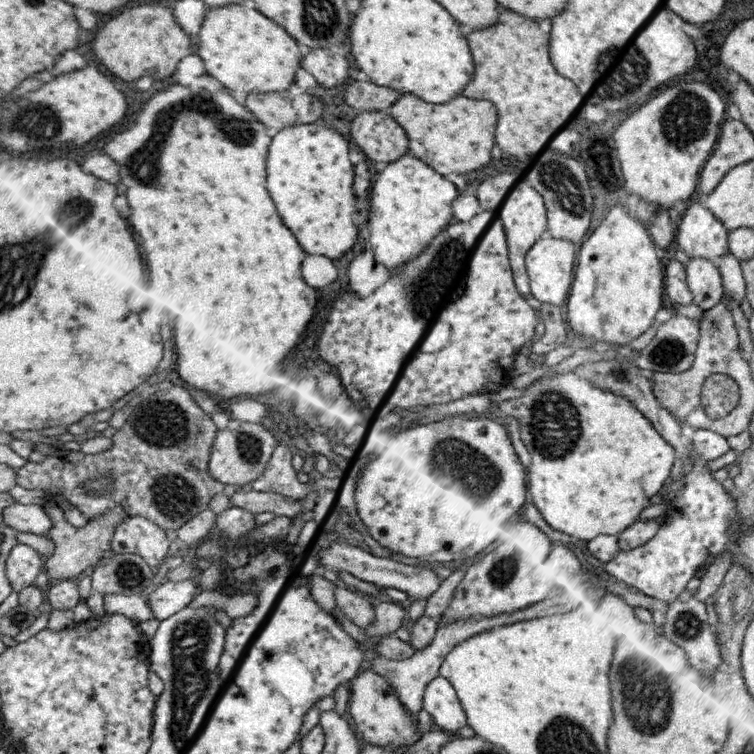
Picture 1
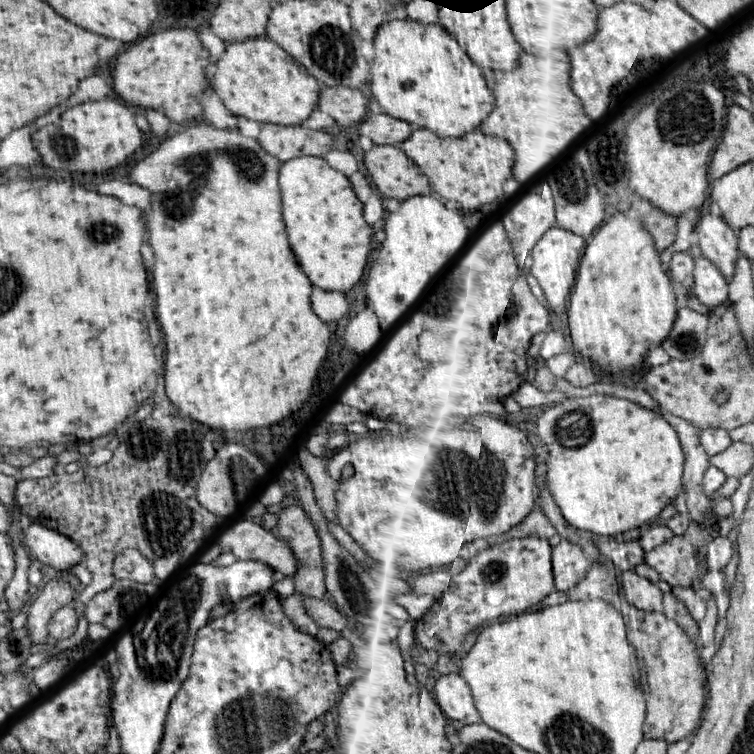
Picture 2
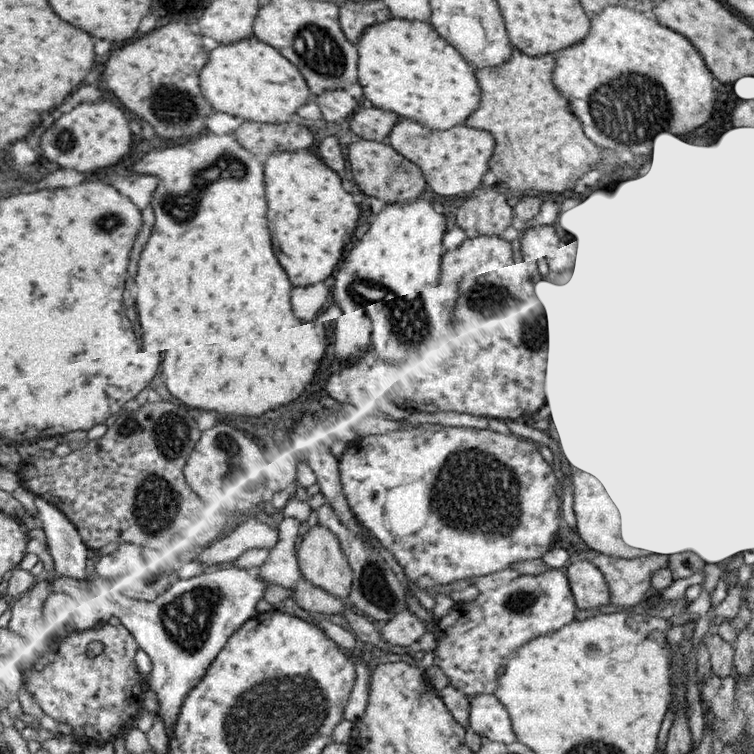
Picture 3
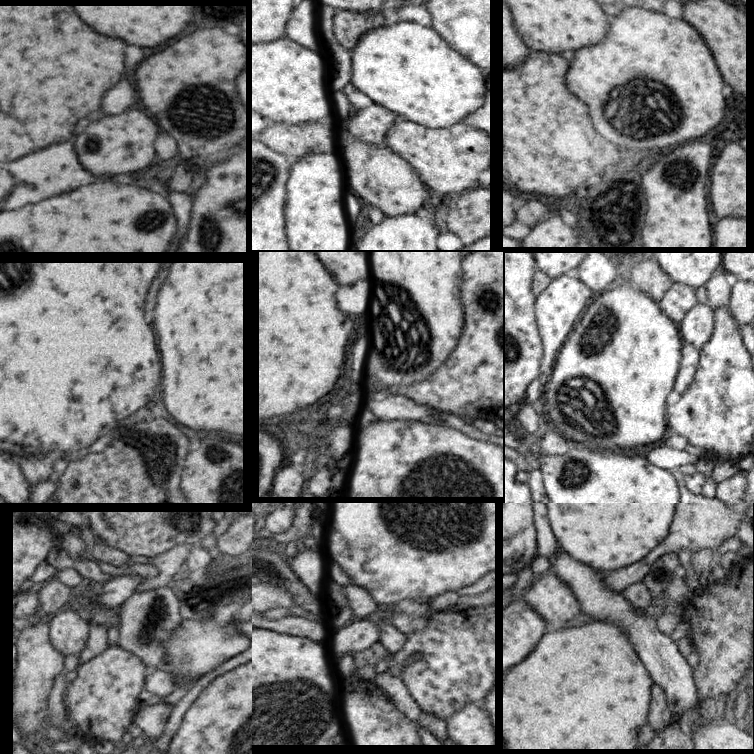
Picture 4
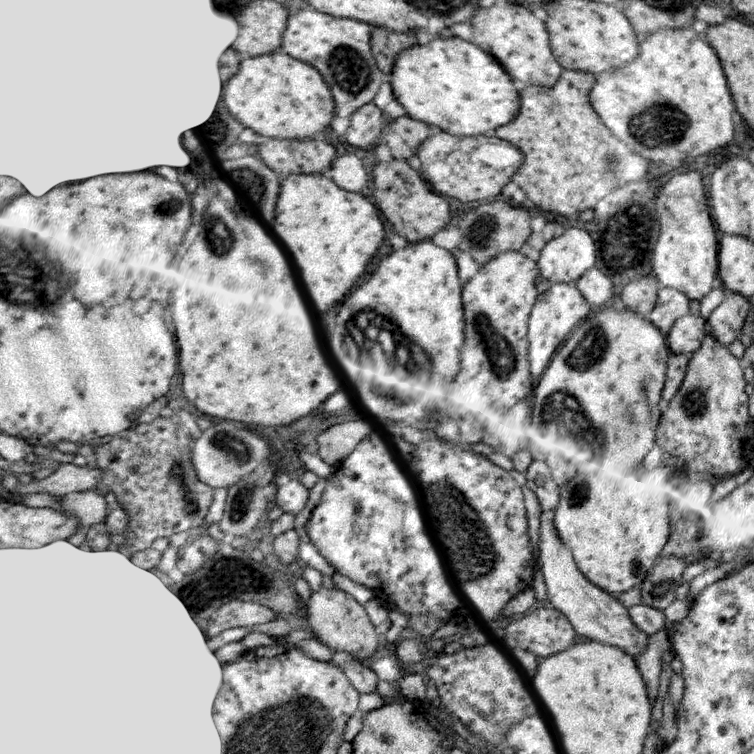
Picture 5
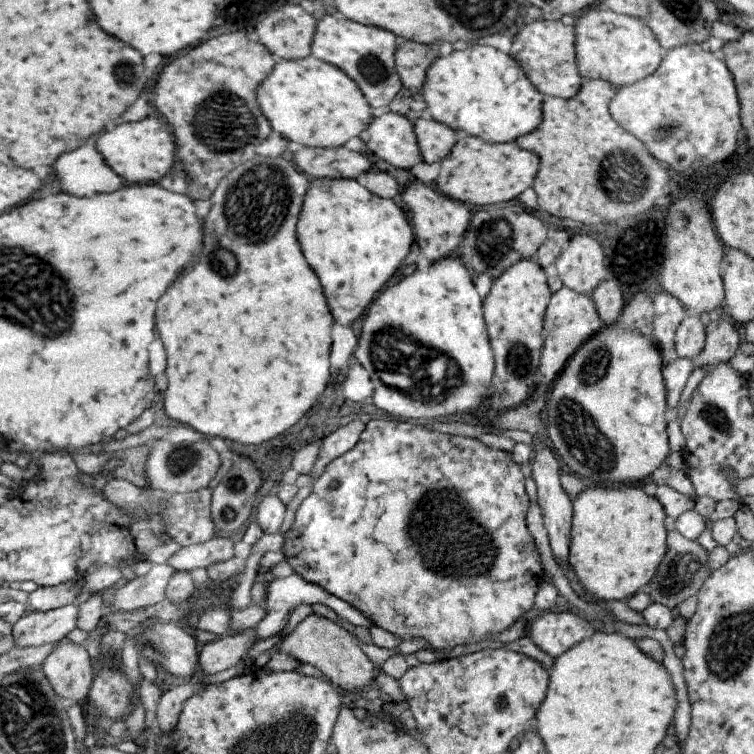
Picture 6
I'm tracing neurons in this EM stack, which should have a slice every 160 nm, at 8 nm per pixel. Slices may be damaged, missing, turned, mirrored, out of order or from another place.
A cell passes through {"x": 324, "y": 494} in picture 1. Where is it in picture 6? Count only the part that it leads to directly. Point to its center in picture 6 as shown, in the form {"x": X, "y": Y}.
{"x": 316, "y": 640}

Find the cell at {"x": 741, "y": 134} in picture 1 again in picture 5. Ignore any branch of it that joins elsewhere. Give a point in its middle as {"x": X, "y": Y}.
{"x": 749, "y": 202}

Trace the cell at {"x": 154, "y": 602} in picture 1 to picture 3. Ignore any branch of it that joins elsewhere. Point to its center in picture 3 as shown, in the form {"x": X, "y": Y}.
{"x": 249, "y": 535}

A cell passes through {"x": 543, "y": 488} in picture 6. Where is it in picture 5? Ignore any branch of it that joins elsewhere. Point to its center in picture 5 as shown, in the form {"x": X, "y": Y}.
{"x": 599, "y": 617}

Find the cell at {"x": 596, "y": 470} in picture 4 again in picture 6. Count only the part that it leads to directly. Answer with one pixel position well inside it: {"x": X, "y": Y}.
{"x": 618, "y": 537}

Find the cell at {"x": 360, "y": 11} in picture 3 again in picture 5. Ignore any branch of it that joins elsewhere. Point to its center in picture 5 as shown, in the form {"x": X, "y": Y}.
{"x": 384, "y": 45}

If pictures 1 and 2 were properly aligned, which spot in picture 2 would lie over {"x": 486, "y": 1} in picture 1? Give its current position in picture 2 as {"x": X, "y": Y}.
{"x": 492, "y": 24}

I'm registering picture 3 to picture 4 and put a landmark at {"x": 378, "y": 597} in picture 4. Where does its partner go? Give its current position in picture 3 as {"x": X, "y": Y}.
{"x": 421, "y": 599}

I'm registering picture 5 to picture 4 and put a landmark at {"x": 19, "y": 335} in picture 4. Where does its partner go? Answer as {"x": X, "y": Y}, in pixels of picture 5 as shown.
{"x": 30, "y": 322}

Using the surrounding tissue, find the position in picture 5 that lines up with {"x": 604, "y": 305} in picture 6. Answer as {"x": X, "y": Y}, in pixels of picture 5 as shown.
{"x": 592, "y": 307}

